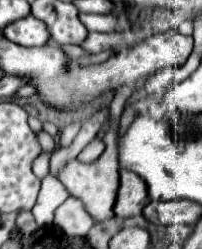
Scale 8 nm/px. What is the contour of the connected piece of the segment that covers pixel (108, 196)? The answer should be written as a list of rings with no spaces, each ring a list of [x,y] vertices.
[[[119,86],[119,90],[115,90],[115,98],[111,102],[111,122],[109,128],[105,130],[103,142],[105,142],[105,152],[99,156],[97,162],[93,164],[81,164],[77,158],[67,162],[67,166],[63,166],[63,170],[59,170],[57,178],[59,182],[69,190],[71,196],[79,198],[85,206],[85,210],[93,216],[93,220],[107,220],[113,216],[113,204],[115,204],[115,190],[119,186],[119,164],[117,164],[117,138],[119,138],[119,118],[123,112],[123,104],[127,102],[127,98],[131,96],[131,88],[129,86]]]

